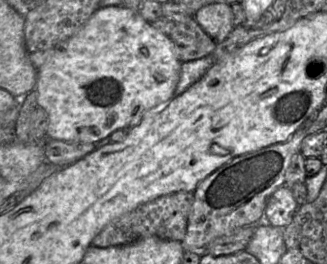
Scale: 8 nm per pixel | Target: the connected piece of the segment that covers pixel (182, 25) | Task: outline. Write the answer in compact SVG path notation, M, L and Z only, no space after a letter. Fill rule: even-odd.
M194 16L182 22L175 22L169 38L175 45L177 56L182 63L212 55L217 44L200 27Z

